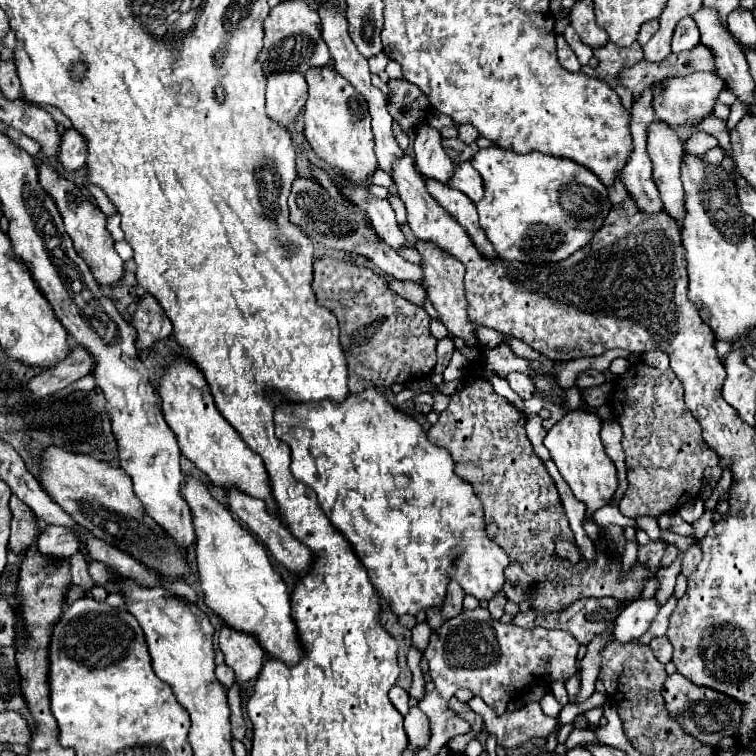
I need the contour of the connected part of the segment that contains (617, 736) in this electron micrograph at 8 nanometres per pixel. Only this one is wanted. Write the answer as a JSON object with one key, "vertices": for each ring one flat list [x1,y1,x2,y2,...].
{"vertices":[[609,698,605,700,605,718,607,718,607,724,605,724,605,726,599,726,599,730,595,732,597,740,601,738,603,744,613,746,613,748,621,748,623,752,637,752,637,750,629,744,629,740,625,738,625,734,623,734,617,704,611,702]]}

